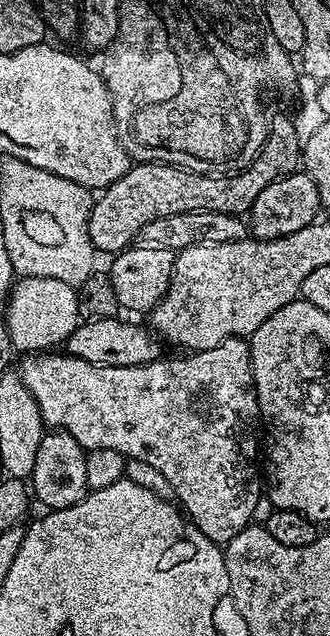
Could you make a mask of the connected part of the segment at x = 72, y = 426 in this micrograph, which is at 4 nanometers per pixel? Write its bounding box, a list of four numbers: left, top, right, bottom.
[17,337,261,543]

